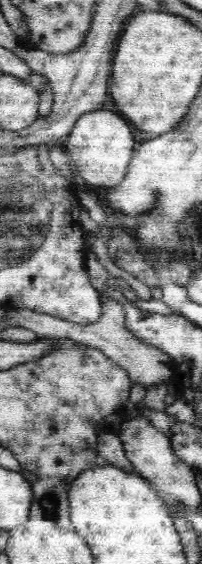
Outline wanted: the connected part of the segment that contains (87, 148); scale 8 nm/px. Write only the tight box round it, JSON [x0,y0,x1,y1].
[62,108,136,188]

